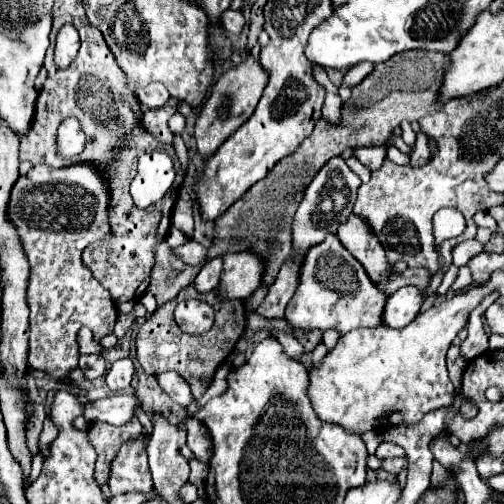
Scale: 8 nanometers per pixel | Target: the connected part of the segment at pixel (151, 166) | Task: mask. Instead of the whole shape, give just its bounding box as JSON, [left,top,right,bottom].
[131,152,175,208]

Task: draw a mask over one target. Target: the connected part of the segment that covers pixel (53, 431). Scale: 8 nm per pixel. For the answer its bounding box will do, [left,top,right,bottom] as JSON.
[39,418,59,448]

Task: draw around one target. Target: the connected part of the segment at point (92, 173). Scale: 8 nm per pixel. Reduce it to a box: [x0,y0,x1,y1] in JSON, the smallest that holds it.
[9,162,117,380]

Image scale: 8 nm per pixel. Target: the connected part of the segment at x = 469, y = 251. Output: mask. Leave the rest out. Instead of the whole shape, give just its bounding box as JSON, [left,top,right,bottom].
[453,238,483,266]

